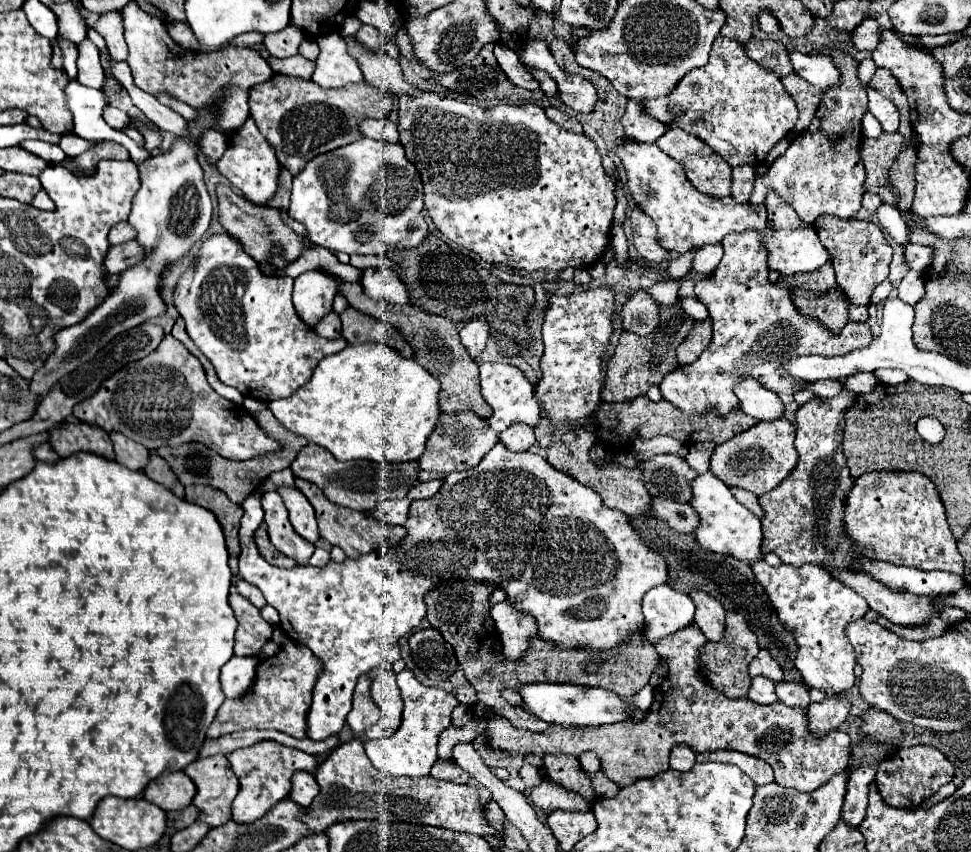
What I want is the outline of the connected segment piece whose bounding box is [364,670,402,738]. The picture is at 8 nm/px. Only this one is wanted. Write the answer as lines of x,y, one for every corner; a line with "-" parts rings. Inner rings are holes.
386,672
384,676
376,678
372,684
374,700
382,708
382,718
364,732
366,738
388,738
396,728
400,726
400,716
402,716
402,700
400,692
396,688
396,678
394,672

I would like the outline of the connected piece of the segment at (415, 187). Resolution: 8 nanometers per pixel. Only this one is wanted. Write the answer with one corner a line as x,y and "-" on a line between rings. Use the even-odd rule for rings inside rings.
370,138
356,140
328,154
310,160
304,170
294,176
288,216
304,224
312,244
346,254
378,254
384,256
396,248
414,248
428,236
428,224
422,216
422,180
412,162
404,156
402,144
378,142
-
384,174
388,190
372,188

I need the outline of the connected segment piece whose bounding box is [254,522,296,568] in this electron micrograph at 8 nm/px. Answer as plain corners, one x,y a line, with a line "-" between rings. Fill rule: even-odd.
264,522
260,524
260,528
258,528
256,534
254,534
254,542
256,542
256,546
258,546
260,556
262,556
268,564
278,566
278,568
292,568
292,566
296,566
294,560
288,560
288,556
282,556
282,554
272,546

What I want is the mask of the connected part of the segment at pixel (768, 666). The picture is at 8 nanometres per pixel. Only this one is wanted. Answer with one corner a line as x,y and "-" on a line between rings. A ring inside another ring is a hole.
762,650
756,656
756,660
752,660
748,672
750,672
752,678
764,676
764,678
768,678
772,682
782,682
784,680
782,668
776,664
776,660
772,660
772,656
768,656
768,652
762,652

